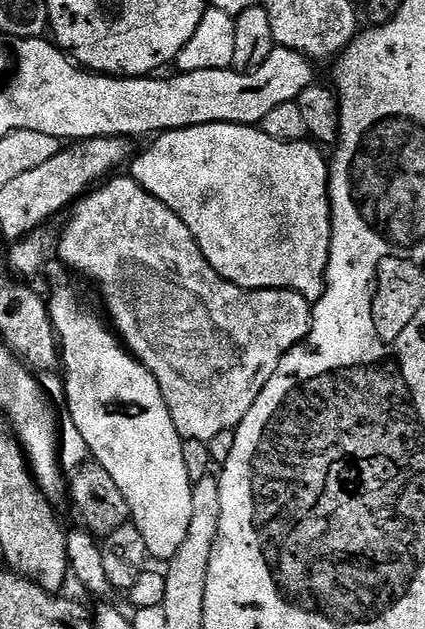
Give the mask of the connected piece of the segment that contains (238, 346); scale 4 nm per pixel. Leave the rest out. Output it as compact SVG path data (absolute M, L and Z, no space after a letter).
M114 176L104 185L93 192L87 193L73 207L74 215L70 223L62 230L62 239L58 242L58 254L62 257L61 265L71 271L79 270L86 278L102 285L102 302L110 313L109 321L116 331L123 347L129 350L152 376L160 384L160 392L168 404L168 412L172 416L172 424L176 424L176 432L182 439L191 438L210 443L213 437L225 430L234 430L248 416L248 408L256 404L256 396L268 384L268 380L276 372L280 360L285 354L298 343L306 340L306 333L310 331L310 320L312 317L312 304L304 296L300 296L291 290L241 290L236 284L224 280L208 264L208 260L200 252L198 242L188 232L188 228L178 217L170 211L156 196L152 196L140 183L129 176Z

